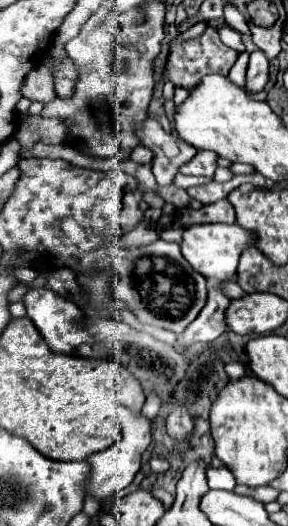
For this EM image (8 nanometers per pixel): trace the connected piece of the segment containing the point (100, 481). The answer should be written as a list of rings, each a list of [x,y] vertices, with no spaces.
[[[121,409],[119,411],[119,421],[123,425],[123,437],[121,437],[121,441],[113,443],[105,451],[93,453],[87,459],[89,465],[91,465],[91,475],[87,479],[87,493],[93,495],[93,497],[97,497],[97,499],[105,499],[113,491],[125,489],[133,481],[133,477],[141,469],[141,455],[143,455],[143,451],[151,443],[151,421],[141,411],[135,413],[131,409]]]

